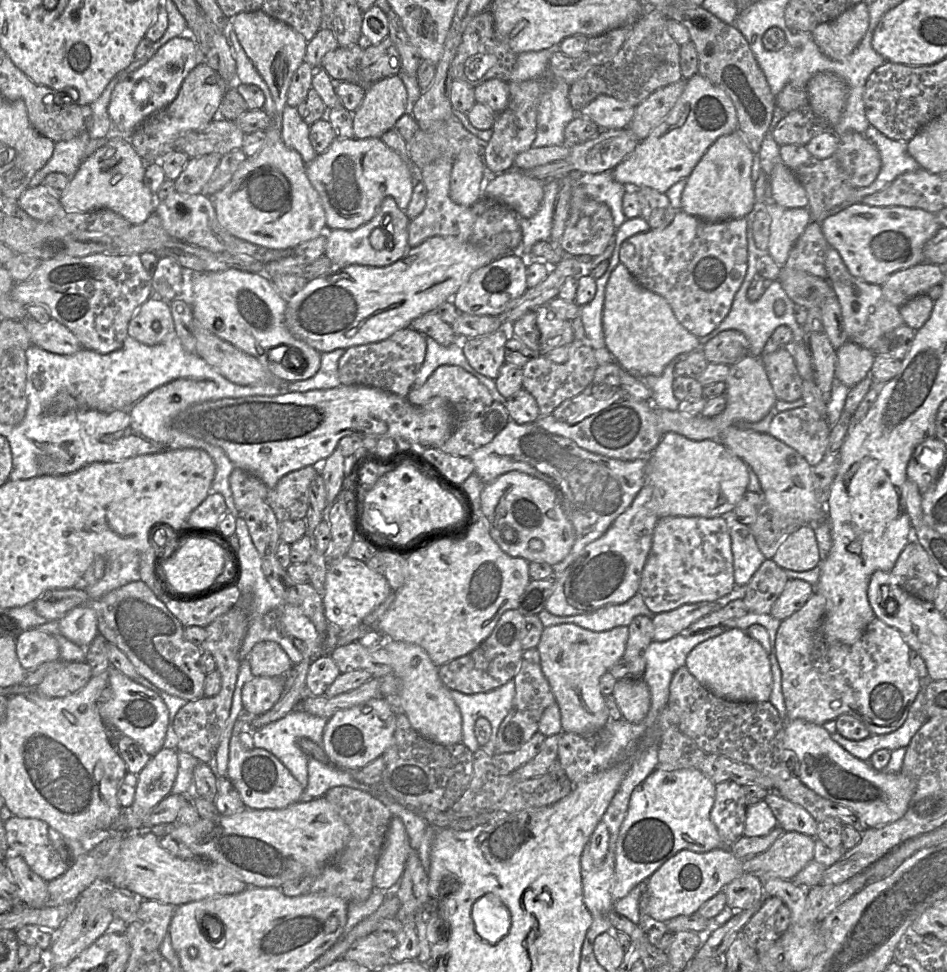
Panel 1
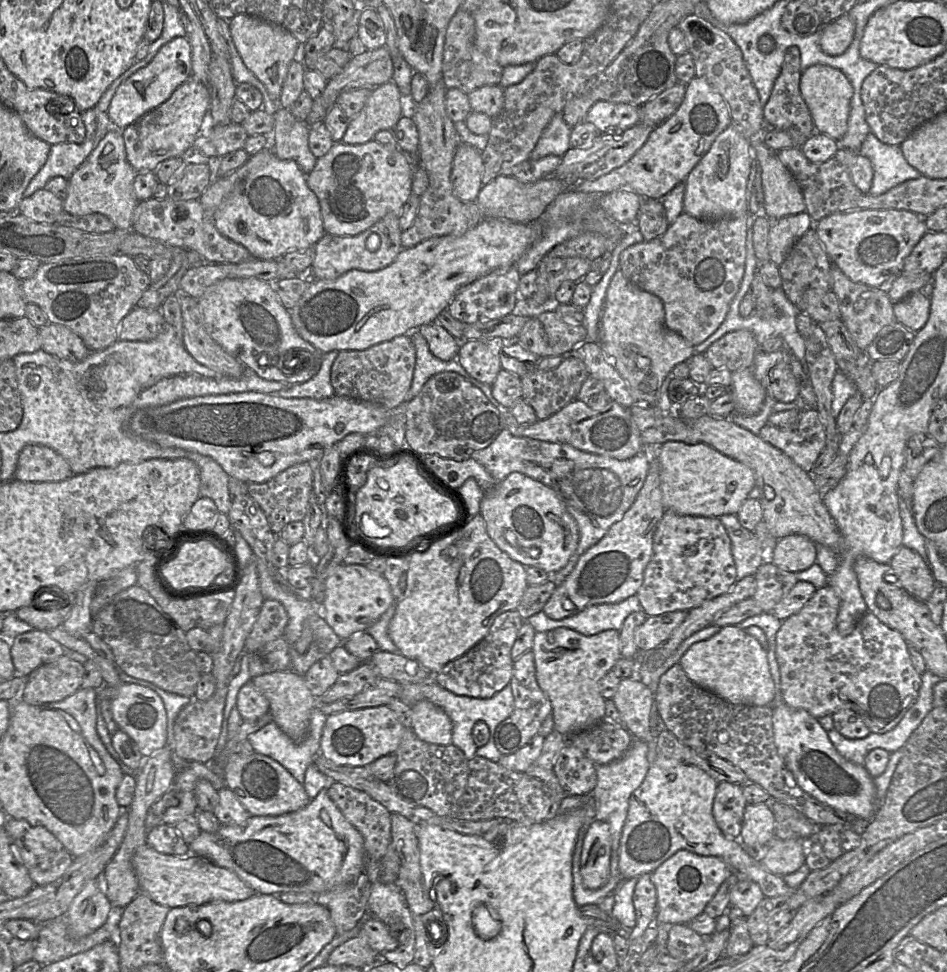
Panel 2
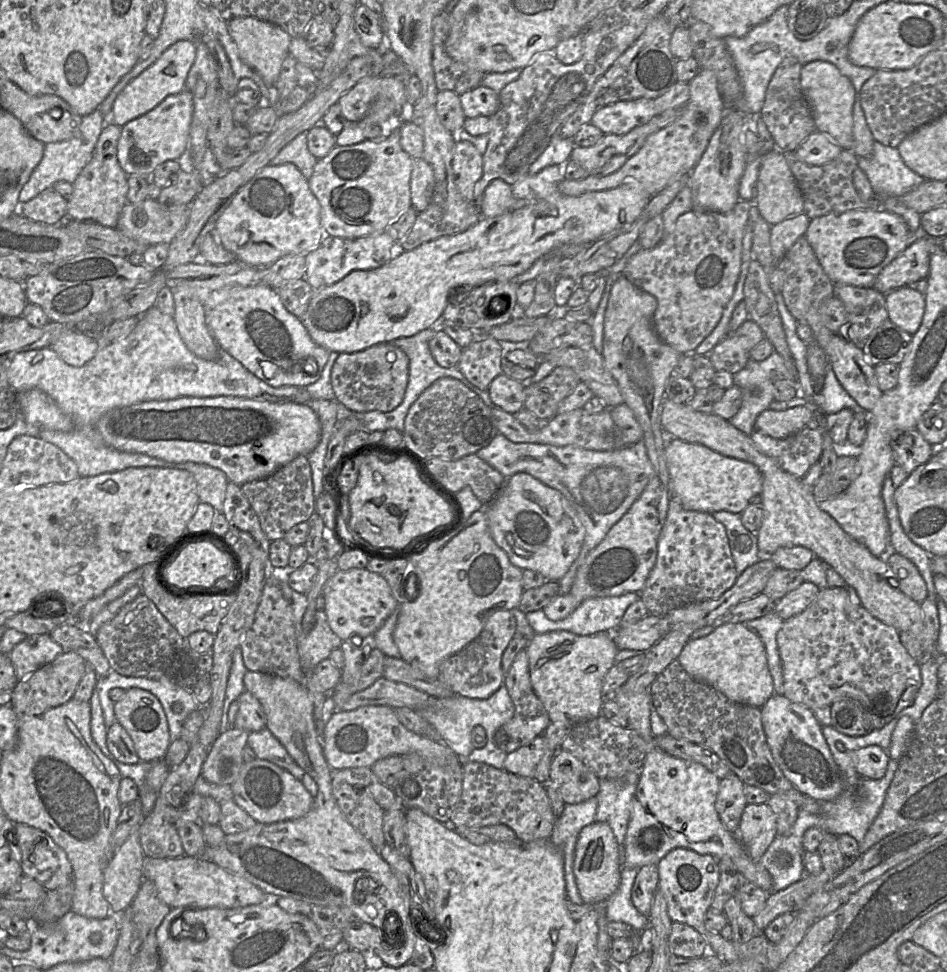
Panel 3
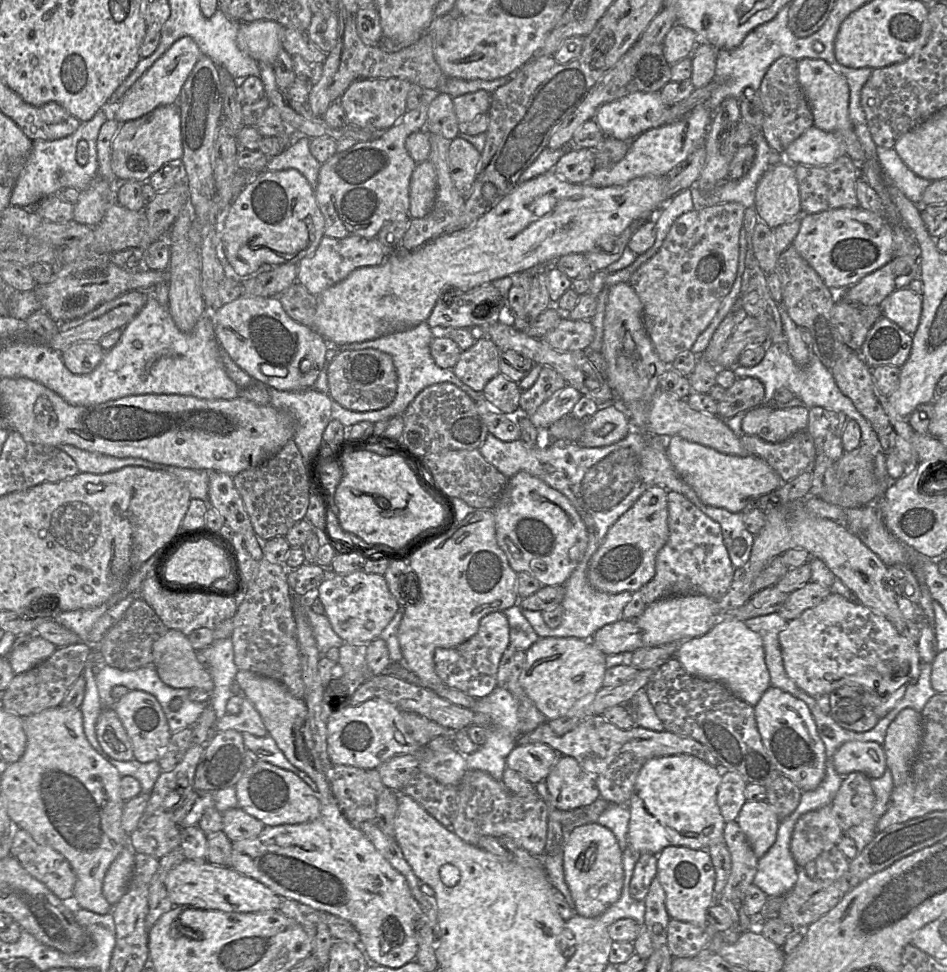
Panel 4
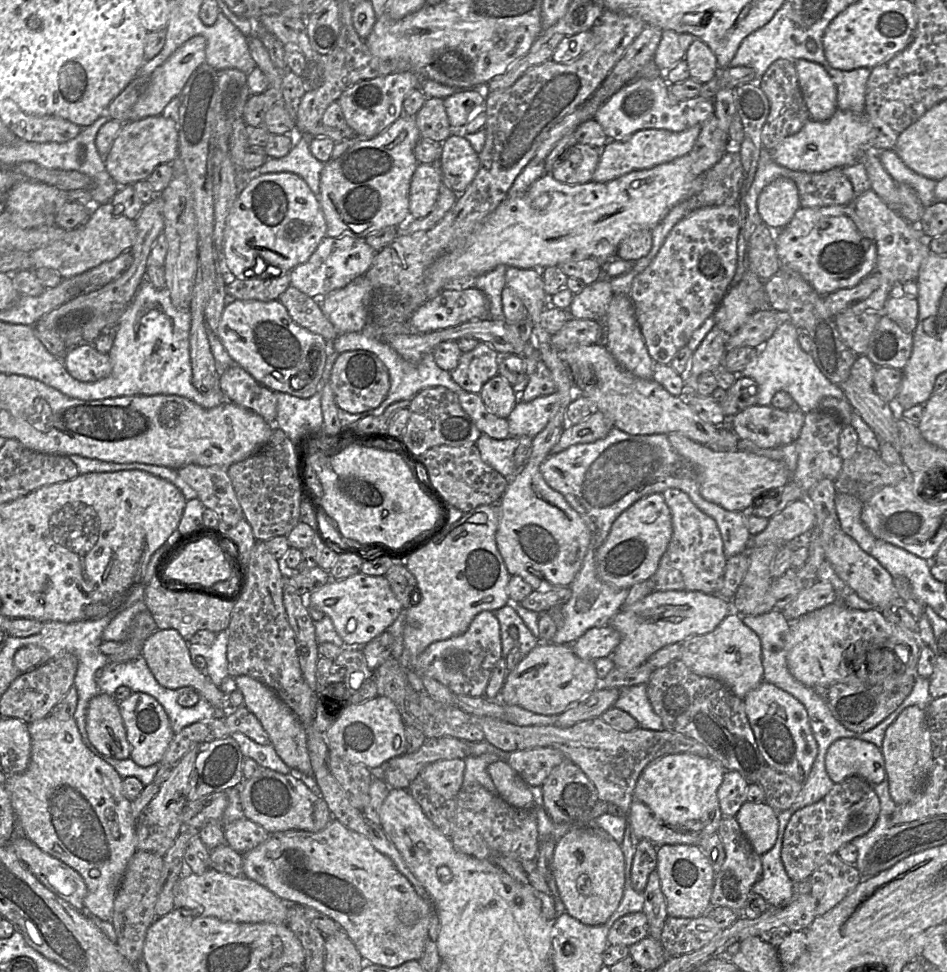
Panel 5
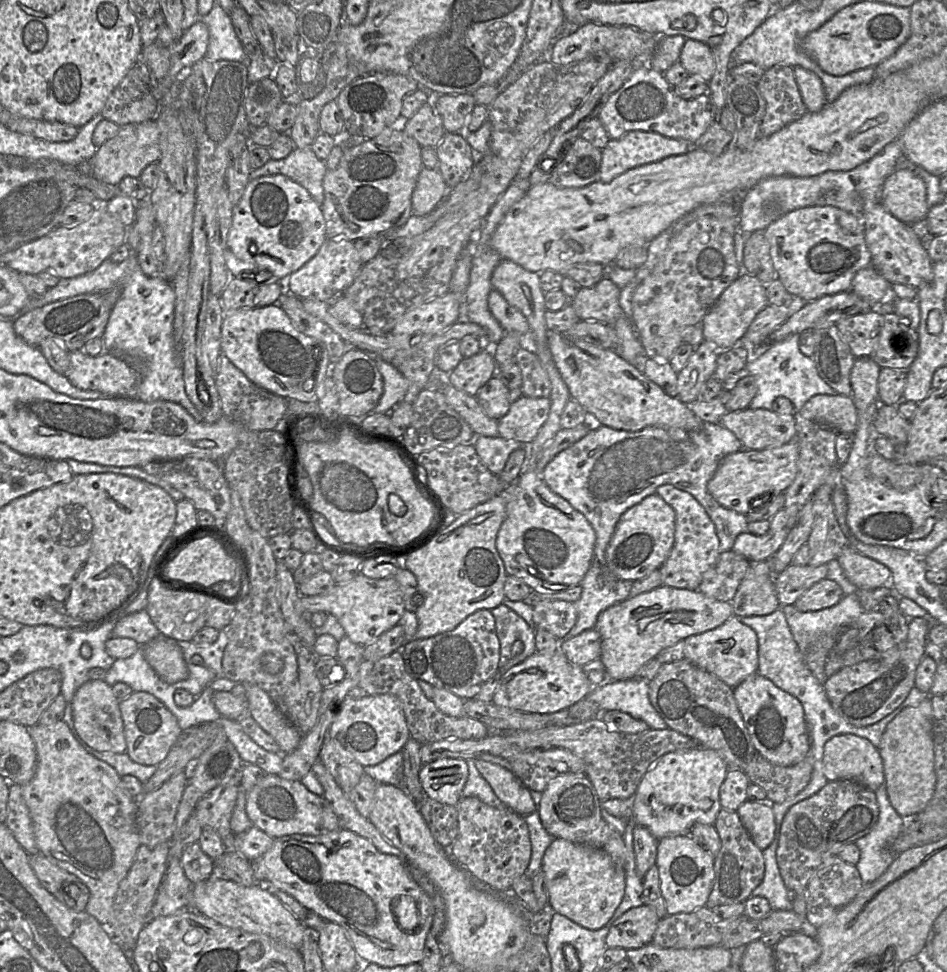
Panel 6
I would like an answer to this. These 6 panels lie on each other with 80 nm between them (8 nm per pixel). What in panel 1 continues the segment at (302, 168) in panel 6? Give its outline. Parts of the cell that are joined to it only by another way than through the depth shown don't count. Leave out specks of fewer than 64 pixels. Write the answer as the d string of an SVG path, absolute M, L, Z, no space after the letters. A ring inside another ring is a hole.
M285 106L282 115L281 136L284 144L297 151L305 164L313 161L317 153L309 139L310 126L299 116L297 108Z

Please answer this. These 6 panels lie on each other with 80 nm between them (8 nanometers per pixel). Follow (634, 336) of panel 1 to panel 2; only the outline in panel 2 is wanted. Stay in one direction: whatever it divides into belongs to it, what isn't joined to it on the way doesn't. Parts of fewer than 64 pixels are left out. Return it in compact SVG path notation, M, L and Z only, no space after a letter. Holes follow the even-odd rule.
M619 269L606 292L600 320L600 346L606 357L627 382L635 405L656 407L659 391L675 365L695 353L694 346L665 324L662 300L631 283Z

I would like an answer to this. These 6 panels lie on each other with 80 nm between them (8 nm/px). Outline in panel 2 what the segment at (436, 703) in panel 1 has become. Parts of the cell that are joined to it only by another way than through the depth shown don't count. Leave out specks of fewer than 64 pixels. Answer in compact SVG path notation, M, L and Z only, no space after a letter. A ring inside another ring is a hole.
M428 700L416 702L411 707L414 733L427 743L452 744L453 724L445 711Z

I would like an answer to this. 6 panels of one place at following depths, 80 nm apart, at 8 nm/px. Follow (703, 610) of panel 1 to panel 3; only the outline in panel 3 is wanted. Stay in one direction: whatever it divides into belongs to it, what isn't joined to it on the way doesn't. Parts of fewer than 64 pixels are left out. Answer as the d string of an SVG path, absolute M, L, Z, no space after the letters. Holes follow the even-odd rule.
M647 615L641 620L613 632L618 650L646 652L669 631L665 616Z

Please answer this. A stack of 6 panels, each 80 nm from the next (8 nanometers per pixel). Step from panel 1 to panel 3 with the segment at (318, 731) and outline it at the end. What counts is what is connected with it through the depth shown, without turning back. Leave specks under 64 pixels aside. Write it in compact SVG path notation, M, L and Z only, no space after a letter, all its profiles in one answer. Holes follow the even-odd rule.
M268 728L251 732L248 736L247 745L254 750L257 758L276 764L302 781L306 772L293 760L285 747Z

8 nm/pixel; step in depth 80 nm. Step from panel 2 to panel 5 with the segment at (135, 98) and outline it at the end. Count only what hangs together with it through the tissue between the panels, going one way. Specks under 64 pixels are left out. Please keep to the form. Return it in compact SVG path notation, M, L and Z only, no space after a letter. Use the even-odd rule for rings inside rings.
M201 35L189 38L150 74L149 84L130 111L130 121L165 113L176 98L192 72L205 62L206 39Z

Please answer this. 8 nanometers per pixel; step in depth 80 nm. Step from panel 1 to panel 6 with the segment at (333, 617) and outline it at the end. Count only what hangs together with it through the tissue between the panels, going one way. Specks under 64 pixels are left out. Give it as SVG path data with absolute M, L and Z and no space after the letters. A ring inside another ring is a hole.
M359 573L347 583L336 584L327 593L301 596L295 604L295 611L306 615L316 612L332 614L337 618L350 641L360 646L367 646L396 626L405 609L402 591L394 577L372 579Z

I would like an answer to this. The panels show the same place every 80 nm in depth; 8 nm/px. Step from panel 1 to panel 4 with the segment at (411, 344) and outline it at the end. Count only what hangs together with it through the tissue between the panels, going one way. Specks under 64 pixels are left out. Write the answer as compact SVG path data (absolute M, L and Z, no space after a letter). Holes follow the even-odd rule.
M372 348L338 351L328 368L329 396L343 408L355 412L381 410L397 393L397 372L392 357Z

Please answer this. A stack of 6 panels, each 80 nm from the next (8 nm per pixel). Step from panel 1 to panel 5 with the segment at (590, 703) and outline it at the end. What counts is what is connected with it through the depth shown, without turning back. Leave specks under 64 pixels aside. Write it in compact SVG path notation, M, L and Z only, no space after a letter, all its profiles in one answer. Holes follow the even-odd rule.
M539 643L507 674L498 699L537 714L560 715L600 686L594 661L577 657L571 645Z

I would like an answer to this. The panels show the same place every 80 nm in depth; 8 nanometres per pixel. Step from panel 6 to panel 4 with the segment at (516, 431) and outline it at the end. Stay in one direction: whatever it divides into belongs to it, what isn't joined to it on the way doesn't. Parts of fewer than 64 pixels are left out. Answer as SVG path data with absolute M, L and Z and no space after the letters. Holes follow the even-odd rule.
M567 384L527 416L536 428L547 430L555 421L569 415L582 396L576 388Z

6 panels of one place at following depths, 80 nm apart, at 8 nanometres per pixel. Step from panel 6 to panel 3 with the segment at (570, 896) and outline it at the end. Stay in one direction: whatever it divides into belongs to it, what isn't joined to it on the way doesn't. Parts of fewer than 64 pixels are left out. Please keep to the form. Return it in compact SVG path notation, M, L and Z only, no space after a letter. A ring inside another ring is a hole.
M594 822L584 827L577 838L573 873L579 894L585 904L596 904L609 899L620 885L618 844L606 823Z

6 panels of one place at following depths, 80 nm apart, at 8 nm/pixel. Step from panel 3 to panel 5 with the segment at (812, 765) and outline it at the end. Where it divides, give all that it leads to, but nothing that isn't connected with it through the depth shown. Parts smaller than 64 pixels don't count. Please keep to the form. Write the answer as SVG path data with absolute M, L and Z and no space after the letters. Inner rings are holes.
M765 680L751 690L743 701L758 748L767 765L804 784L818 753L804 705Z

